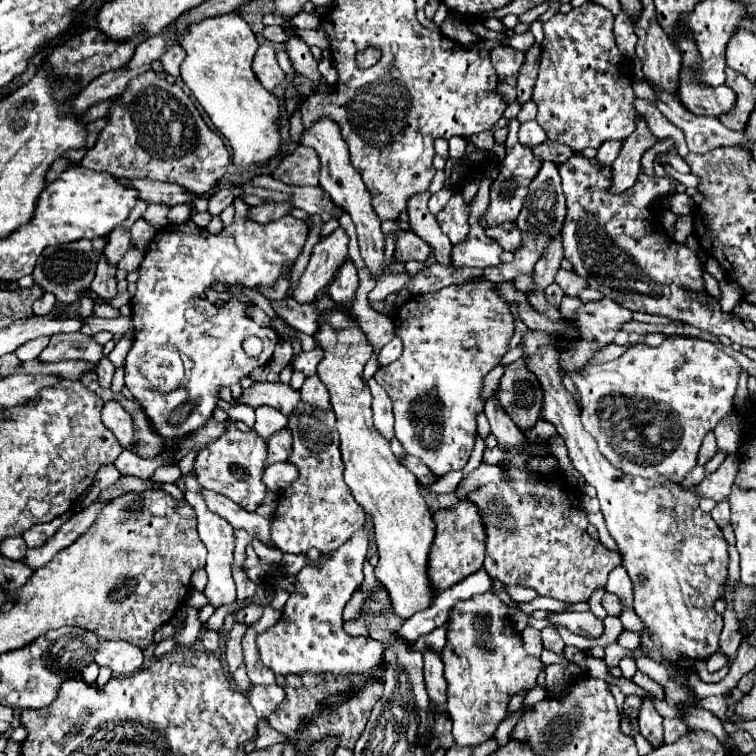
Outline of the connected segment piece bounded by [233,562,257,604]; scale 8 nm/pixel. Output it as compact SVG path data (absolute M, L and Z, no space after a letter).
M233 562L233 578L235 578L235 584L237 584L237 600L243 604L245 598L249 598L249 596L255 594L257 584L253 584L251 580L247 580L245 570L241 570L235 562Z

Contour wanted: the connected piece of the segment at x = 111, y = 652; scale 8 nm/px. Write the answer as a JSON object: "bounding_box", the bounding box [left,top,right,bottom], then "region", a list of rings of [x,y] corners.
{"bounding_box":[95,642,143,674],"region":[[[101,642],[95,662],[111,668],[115,674],[133,674],[141,670],[143,652],[129,642]]]}

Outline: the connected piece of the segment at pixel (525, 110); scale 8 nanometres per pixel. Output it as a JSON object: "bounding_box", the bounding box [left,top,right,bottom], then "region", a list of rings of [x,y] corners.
{"bounding_box":[517,100,537,124],"region":[[[529,100],[529,102],[525,102],[525,104],[523,104],[523,108],[521,108],[521,112],[519,112],[517,120],[523,124],[523,122],[527,122],[527,120],[533,120],[533,118],[535,118],[535,114],[537,114],[537,106],[535,106],[535,102],[533,102],[533,100]]]}

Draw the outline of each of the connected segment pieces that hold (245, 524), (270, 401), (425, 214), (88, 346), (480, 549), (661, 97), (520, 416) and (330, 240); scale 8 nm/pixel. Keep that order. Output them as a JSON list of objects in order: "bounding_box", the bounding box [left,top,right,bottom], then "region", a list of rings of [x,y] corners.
[{"bounding_box":[203,490,275,548],"region":[[[209,490],[203,492],[203,498],[205,498],[209,510],[217,512],[221,518],[229,520],[229,524],[233,524],[233,528],[241,528],[241,530],[249,532],[251,536],[255,536],[259,542],[275,548],[275,544],[271,540],[271,520],[261,518],[257,512],[245,512],[245,508],[233,504],[229,498],[209,492]]]},{"bounding_box":[235,382,299,416],"region":[[[257,382],[247,390],[241,390],[241,396],[235,398],[237,404],[245,404],[251,408],[259,406],[273,406],[281,410],[285,416],[293,412],[299,402],[299,392],[293,390],[289,384],[271,384],[271,382]]]},{"bounding_box":[407,192,451,266],"region":[[[419,192],[419,196],[411,196],[409,204],[407,204],[407,214],[409,214],[409,224],[411,230],[421,236],[421,240],[425,240],[431,248],[433,248],[433,256],[439,264],[451,266],[451,240],[441,232],[437,218],[429,212],[427,208],[427,200],[429,200],[431,192]]]},{"bounding_box":[41,332,103,362],"region":[[[81,332],[71,334],[53,334],[49,346],[41,352],[41,362],[59,362],[59,360],[87,360],[97,362],[103,356],[103,346],[97,344],[91,336]]]},{"bounding_box":[429,500,485,594],"region":[[[461,500],[459,506],[451,510],[437,510],[433,514],[435,522],[435,538],[429,552],[429,580],[435,594],[443,592],[445,588],[451,588],[453,584],[461,582],[465,576],[477,572],[483,566],[485,558],[485,532],[481,524],[481,516],[477,512],[477,506]]]},{"bounding_box":[655,90,745,154],"region":[[[655,90],[655,106],[669,122],[673,122],[677,128],[683,130],[691,152],[705,154],[719,146],[745,144],[745,136],[741,136],[741,132],[725,128],[713,116],[693,116],[681,106],[679,100],[673,100],[673,96],[665,96],[665,92]]]},{"bounding_box":[497,358,543,430],"region":[[[523,358],[505,368],[497,398],[519,430],[533,428],[541,418],[543,392],[537,378],[527,370]]]},{"bounding_box":[293,228,349,304],"region":[[[343,228],[333,230],[325,240],[317,242],[299,284],[293,288],[293,300],[299,304],[311,304],[317,300],[321,290],[333,280],[341,260],[347,260],[349,238]]]}]

